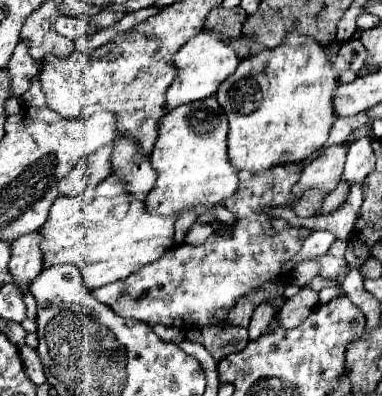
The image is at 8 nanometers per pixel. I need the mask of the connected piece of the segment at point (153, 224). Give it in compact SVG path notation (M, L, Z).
M109 175L103 183L97 185L91 199L83 199L79 203L79 197L57 197L47 223L41 227L43 233L43 267L49 265L61 265L61 263L73 263L79 267L83 281L89 291L109 285L117 279L125 279L127 275L135 273L147 263L153 263L159 259L165 251L173 247L173 225L179 219L179 213L175 215L155 215L147 211L145 201L137 199L127 191L127 181L121 175Z

